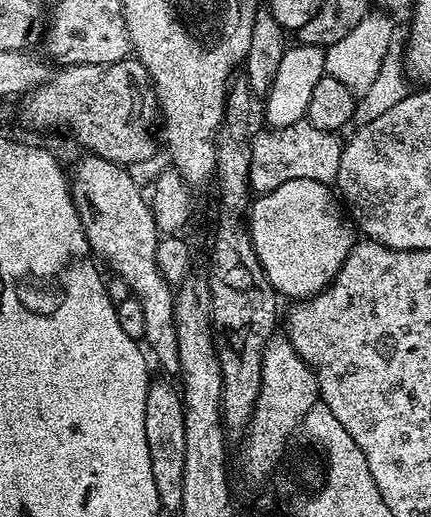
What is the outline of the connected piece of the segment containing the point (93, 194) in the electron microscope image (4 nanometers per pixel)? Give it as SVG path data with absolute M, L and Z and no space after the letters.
M85 155L73 173L73 183L71 179L73 205L81 220L80 232L89 241L92 256L98 262L105 261L110 269L108 272L127 283L133 298L139 307L143 307L143 341L152 360L155 365L157 360L163 372L177 375L181 368L173 323L175 289L167 279L163 279L157 267L155 251L159 232L152 217L150 202L145 193L141 194L141 190L142 186L134 180L126 166L92 155Z

